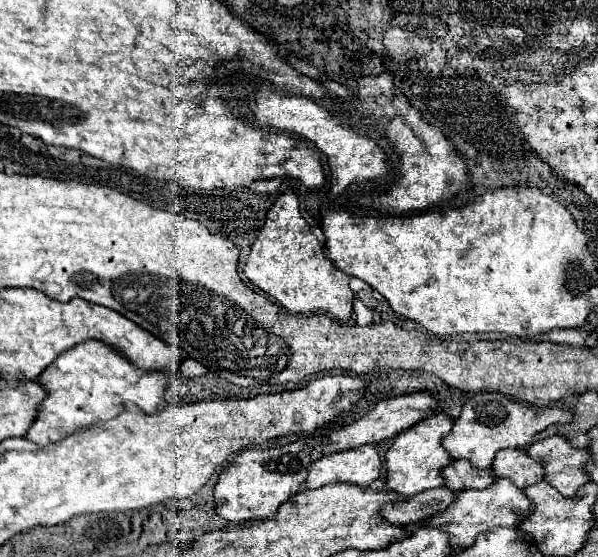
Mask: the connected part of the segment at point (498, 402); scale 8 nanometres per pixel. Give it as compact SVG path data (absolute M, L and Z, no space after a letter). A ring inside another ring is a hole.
M483 392L465 402L459 418L453 420L451 432L441 440L441 446L453 460L467 460L475 470L485 470L491 466L497 450L525 446L547 426L563 422L571 422L571 412L558 407L541 407L537 410L535 406L519 404L501 393Z

